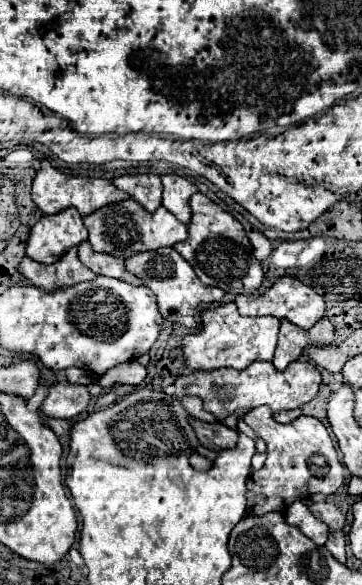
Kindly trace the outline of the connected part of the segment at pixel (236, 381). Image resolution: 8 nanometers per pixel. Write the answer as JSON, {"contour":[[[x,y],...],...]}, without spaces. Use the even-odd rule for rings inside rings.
{"contour":[[[253,362],[245,370],[235,368],[219,368],[219,370],[195,370],[191,374],[181,374],[175,380],[177,396],[199,396],[203,400],[203,410],[211,412],[219,422],[223,422],[229,414],[239,408],[257,408],[269,406],[273,414],[283,410],[293,410],[309,400],[313,400],[319,392],[321,374],[311,362],[291,362],[283,372],[273,366],[273,362]]]}

